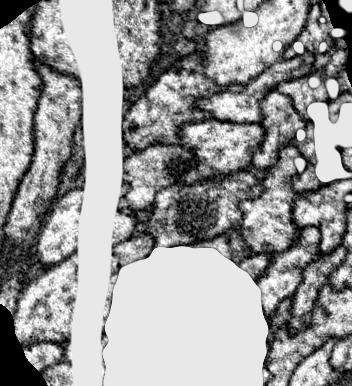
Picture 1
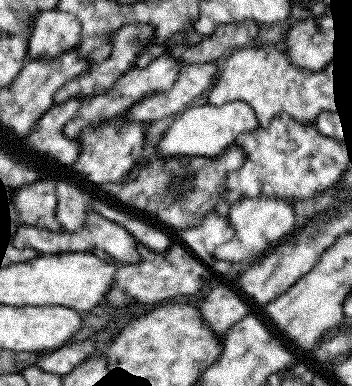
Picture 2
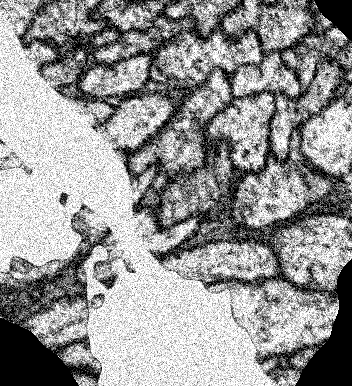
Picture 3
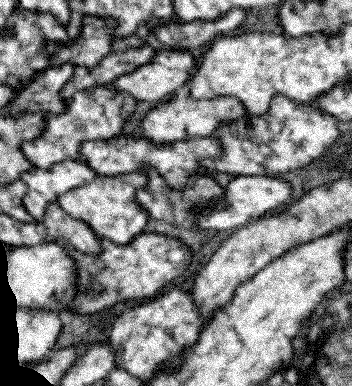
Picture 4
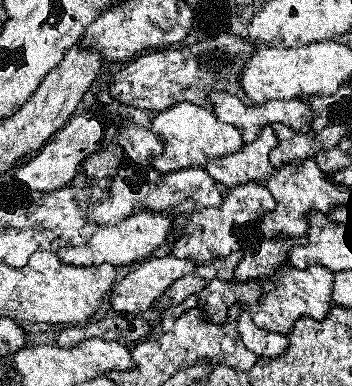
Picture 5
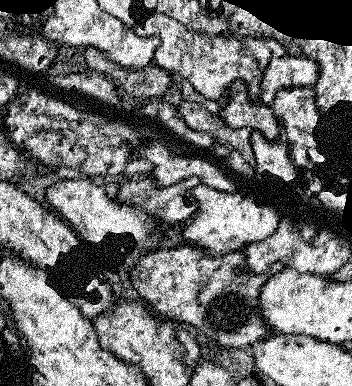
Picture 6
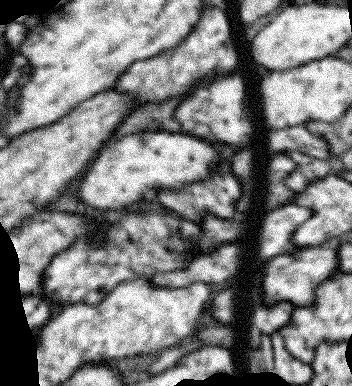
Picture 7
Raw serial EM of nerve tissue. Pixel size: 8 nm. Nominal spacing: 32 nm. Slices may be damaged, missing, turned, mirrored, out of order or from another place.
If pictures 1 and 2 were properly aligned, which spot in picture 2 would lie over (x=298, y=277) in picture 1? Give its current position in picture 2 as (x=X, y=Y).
(x=119, y=84)

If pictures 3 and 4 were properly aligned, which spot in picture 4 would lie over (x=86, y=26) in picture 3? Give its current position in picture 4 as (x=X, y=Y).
(x=136, y=21)

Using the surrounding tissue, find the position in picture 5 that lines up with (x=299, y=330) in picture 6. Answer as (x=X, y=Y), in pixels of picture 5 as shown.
(x=293, y=52)

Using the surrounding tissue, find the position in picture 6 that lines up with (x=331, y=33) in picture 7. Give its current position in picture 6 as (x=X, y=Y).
(x=343, y=366)

